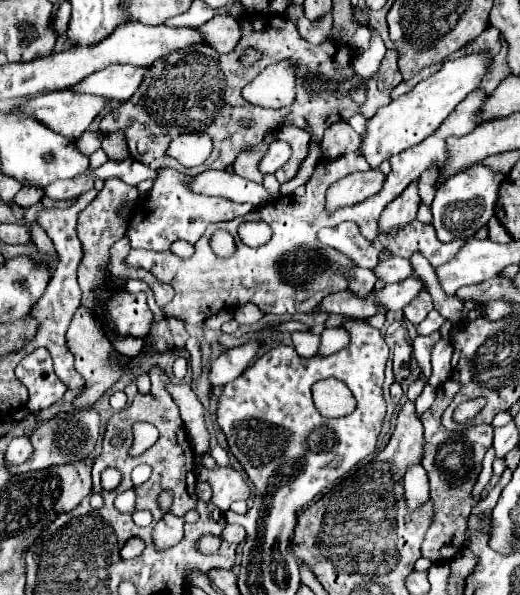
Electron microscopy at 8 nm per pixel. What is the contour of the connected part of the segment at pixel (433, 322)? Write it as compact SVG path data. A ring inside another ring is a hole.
M435 309L431 310L426 319L416 326L419 335L427 336L441 328L446 320Z

